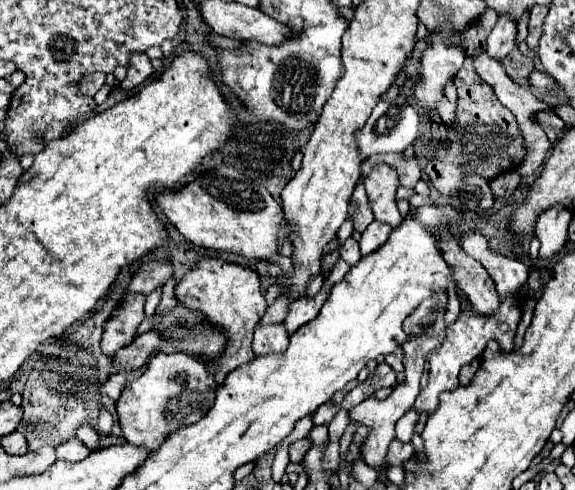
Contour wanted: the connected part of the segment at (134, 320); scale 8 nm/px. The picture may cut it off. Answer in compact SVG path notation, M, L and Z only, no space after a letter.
M124 293L114 307L110 319L104 323L102 335L102 351L112 359L116 351L136 337L136 327L144 319L144 301L146 297L140 293Z

